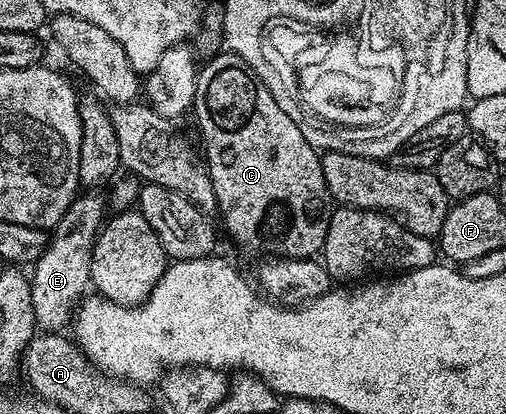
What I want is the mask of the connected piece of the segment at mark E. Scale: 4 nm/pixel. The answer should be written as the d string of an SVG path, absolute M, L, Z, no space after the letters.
M97 190L78 195L63 214L60 227L69 229L66 232L58 231L58 236L54 235L50 239L47 250L31 268L31 306L35 310L38 329L61 330L65 323L65 327L70 323L79 301L86 295L85 287L90 287L93 247L106 219L107 200Z

